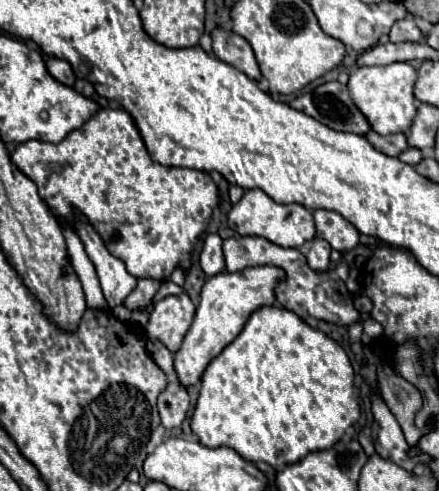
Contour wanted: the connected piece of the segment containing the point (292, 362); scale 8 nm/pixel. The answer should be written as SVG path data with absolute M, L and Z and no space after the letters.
M269 306L253 312L241 334L205 368L191 430L207 448L229 446L247 462L267 462L283 468L299 462L309 452L327 450L357 420L353 368L345 350L323 332L309 328L291 310Z

